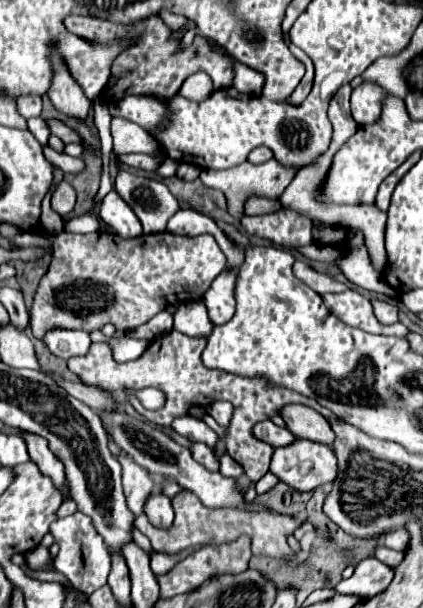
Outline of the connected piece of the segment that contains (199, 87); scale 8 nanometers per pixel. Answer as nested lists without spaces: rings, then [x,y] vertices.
[[[200,70],[196,74],[190,74],[188,80],[184,80],[184,84],[182,84],[180,90],[182,90],[182,96],[186,96],[188,100],[202,100],[204,96],[212,94],[214,84],[208,78],[208,74]]]

